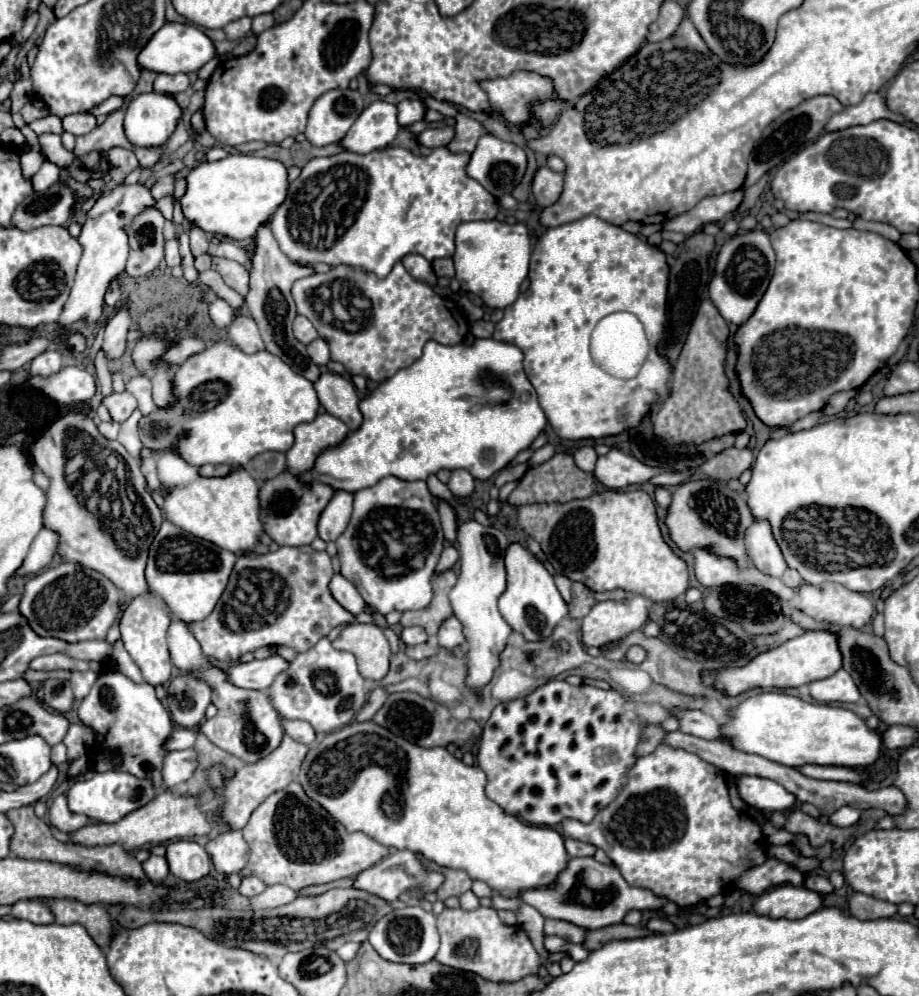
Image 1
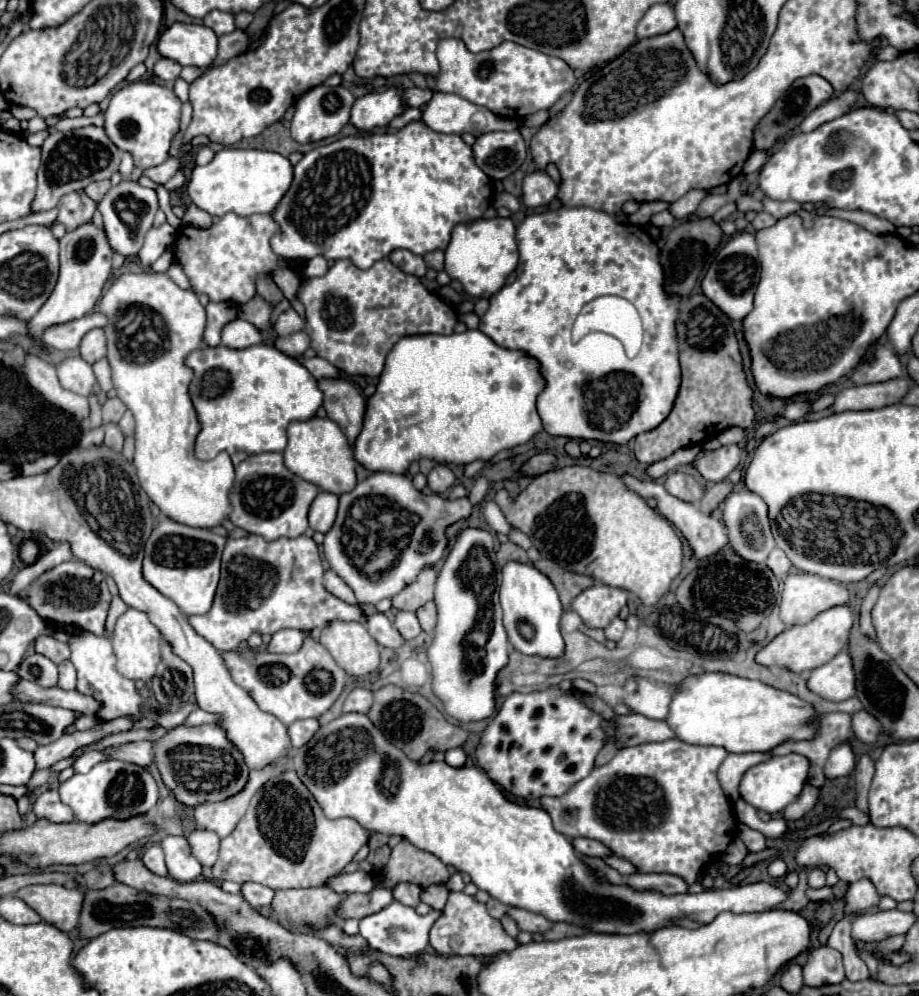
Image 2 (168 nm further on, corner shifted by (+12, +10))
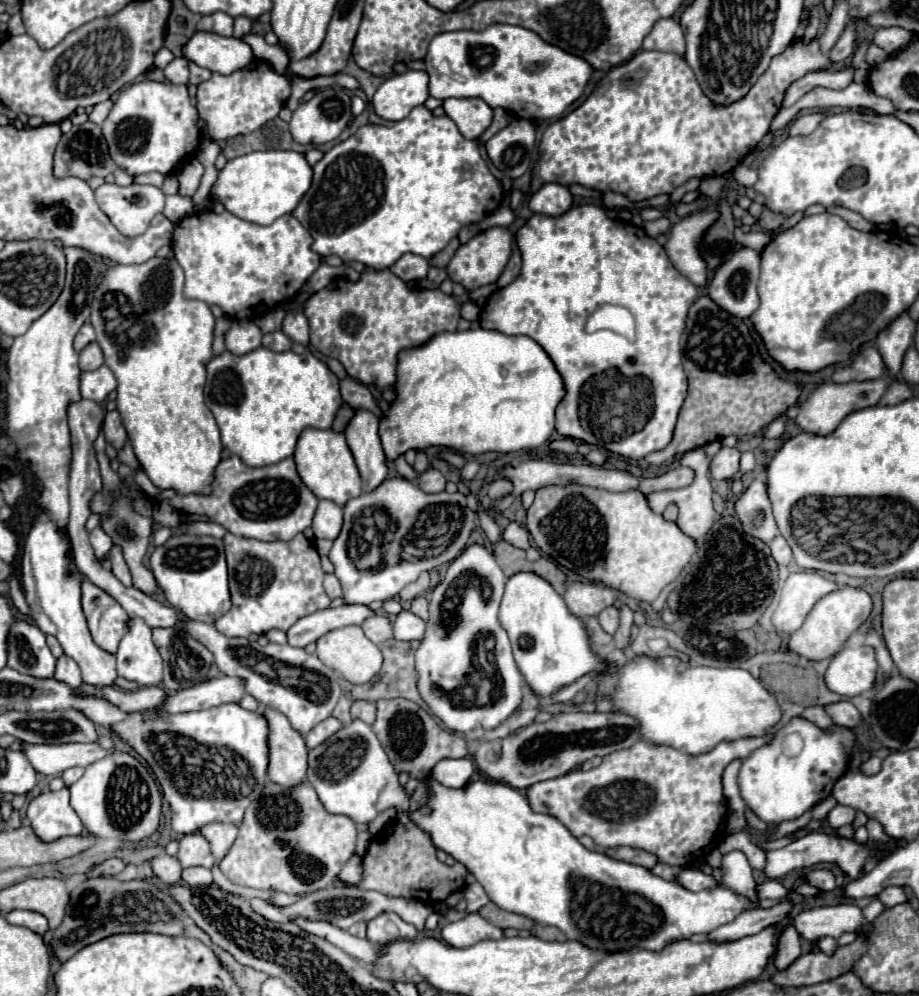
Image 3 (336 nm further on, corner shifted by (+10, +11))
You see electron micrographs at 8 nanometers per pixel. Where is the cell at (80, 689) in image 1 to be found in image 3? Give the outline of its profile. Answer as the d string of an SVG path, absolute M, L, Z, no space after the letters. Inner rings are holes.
M62 656L62 658L58 658L58 664L56 664L56 674L54 674L54 678L56 678L58 682L64 682L64 684L68 684L70 688L78 688L78 686L82 684L80 668L78 668L78 664L76 664L72 658L68 658L68 656Z

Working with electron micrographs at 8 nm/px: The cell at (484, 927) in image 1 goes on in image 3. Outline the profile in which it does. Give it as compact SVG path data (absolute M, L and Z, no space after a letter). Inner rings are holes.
M468 914L458 922L450 922L442 926L442 940L454 948L470 948L482 940L500 940L504 938L504 930L488 922L484 916Z

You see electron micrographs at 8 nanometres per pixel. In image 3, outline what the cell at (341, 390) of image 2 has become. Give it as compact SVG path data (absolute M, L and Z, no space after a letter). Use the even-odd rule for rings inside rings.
M354 408L354 414L344 430L348 446L354 454L362 476L362 490L374 490L386 478L386 458L378 438L378 416L364 408Z

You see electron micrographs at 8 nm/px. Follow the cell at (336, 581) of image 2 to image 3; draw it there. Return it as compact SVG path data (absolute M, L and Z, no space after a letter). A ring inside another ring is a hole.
M326 574L326 580L324 580L324 588L326 588L326 594L330 598L340 598L342 596L342 588L340 588L340 582L334 574Z

